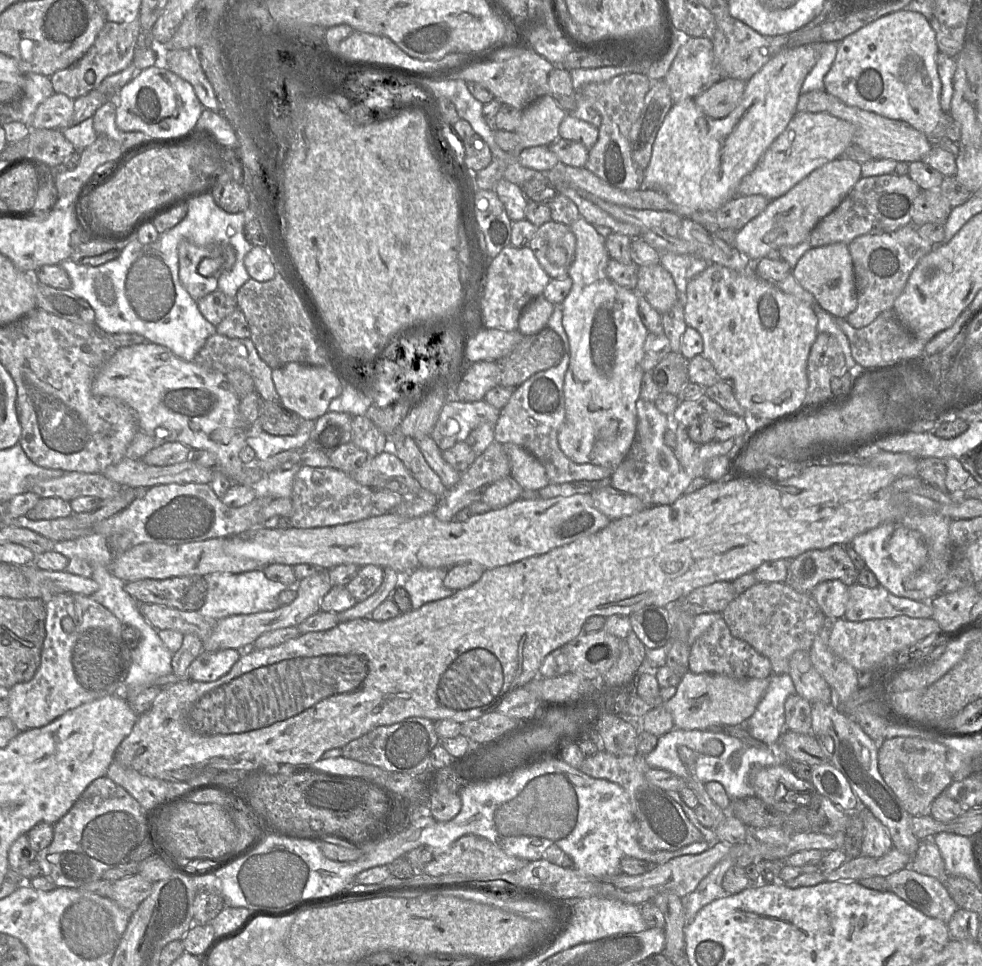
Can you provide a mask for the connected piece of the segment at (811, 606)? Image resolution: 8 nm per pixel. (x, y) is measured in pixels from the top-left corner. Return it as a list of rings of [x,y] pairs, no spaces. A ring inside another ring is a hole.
[[[758,582],[732,600],[721,613],[731,634],[747,642],[768,658],[772,674],[788,674],[789,659],[798,651],[810,651],[813,640],[825,622],[816,601],[785,583]]]

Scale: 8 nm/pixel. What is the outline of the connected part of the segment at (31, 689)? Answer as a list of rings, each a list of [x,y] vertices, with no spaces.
[[[59,593],[41,600],[46,603],[47,615],[40,666],[30,681],[18,683],[9,690],[7,717],[20,732],[48,725],[69,710],[115,693],[127,677],[132,662],[133,650],[127,647],[122,638],[123,624],[91,596]]]

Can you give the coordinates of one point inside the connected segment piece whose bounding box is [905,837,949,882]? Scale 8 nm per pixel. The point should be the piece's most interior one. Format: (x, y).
(927, 860)

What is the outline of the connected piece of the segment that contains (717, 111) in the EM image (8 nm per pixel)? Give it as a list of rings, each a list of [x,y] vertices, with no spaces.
[[[723,78],[694,98],[696,105],[709,117],[724,118],[739,104],[746,82]]]

